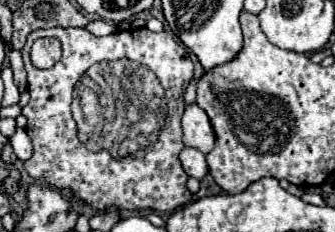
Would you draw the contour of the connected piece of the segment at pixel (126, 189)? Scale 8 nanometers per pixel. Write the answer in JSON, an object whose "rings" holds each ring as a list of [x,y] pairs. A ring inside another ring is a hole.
{"rings":[[[47,28],[47,30],[35,30],[27,36],[27,44],[21,50],[23,62],[27,66],[27,80],[29,80],[29,94],[31,100],[23,108],[23,116],[27,116],[27,134],[33,140],[33,156],[25,162],[25,170],[35,180],[45,180],[47,184],[55,188],[71,188],[81,200],[91,204],[97,210],[155,210],[155,212],[173,212],[185,204],[191,202],[193,194],[187,190],[187,174],[181,168],[179,152],[183,148],[181,142],[181,116],[183,116],[183,92],[189,84],[189,78],[193,78],[193,62],[181,42],[175,42],[175,38],[169,32],[151,32],[147,28],[139,30],[125,30],[115,32],[109,36],[93,36],[85,28]],[[55,36],[63,44],[63,56],[61,60],[49,68],[39,70],[31,64],[29,50],[31,44],[39,38]],[[129,58],[137,60],[139,64],[145,64],[155,72],[155,76],[161,80],[161,86],[165,88],[167,96],[167,122],[161,130],[161,140],[153,144],[153,148],[145,148],[145,152],[137,152],[137,156],[125,156],[117,160],[115,156],[109,156],[109,152],[89,152],[77,138],[77,128],[73,128],[75,120],[71,118],[71,100],[73,100],[73,88],[77,84],[77,76],[89,68],[89,64],[95,64],[97,60],[119,60]]]}

